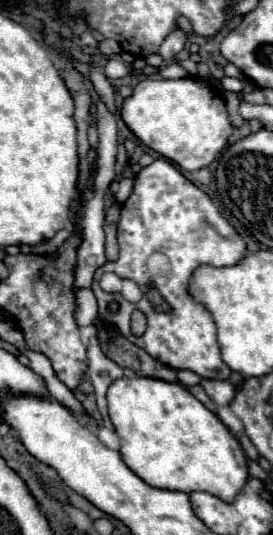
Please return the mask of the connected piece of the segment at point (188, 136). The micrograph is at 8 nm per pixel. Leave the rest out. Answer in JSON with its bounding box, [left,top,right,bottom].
[121,77,233,171]

